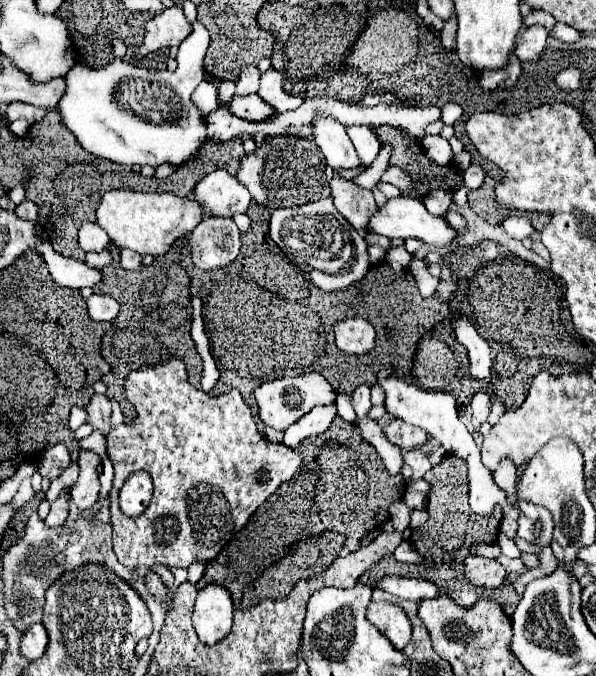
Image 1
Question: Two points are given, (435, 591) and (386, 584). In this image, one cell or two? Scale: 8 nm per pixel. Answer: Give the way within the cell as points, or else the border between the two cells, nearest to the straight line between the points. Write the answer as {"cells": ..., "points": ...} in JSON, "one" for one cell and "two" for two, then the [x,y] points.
{"cells":"one","points":[[422,589]]}

